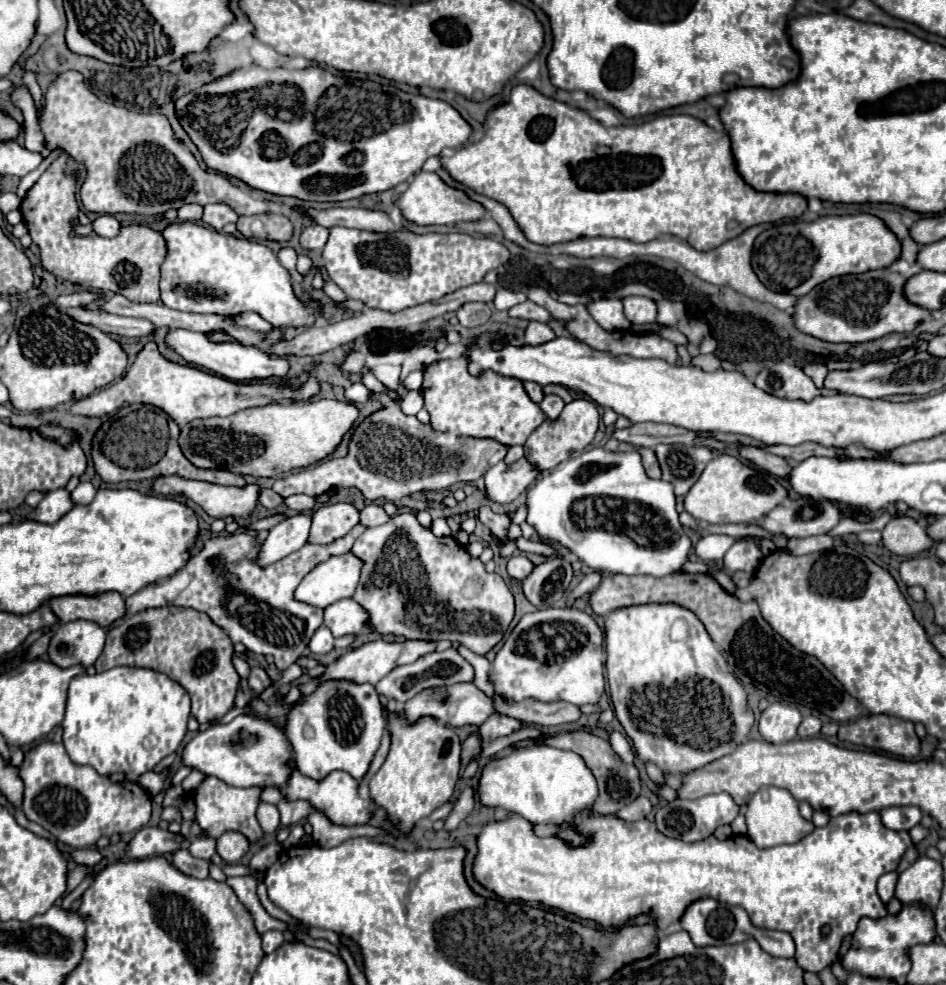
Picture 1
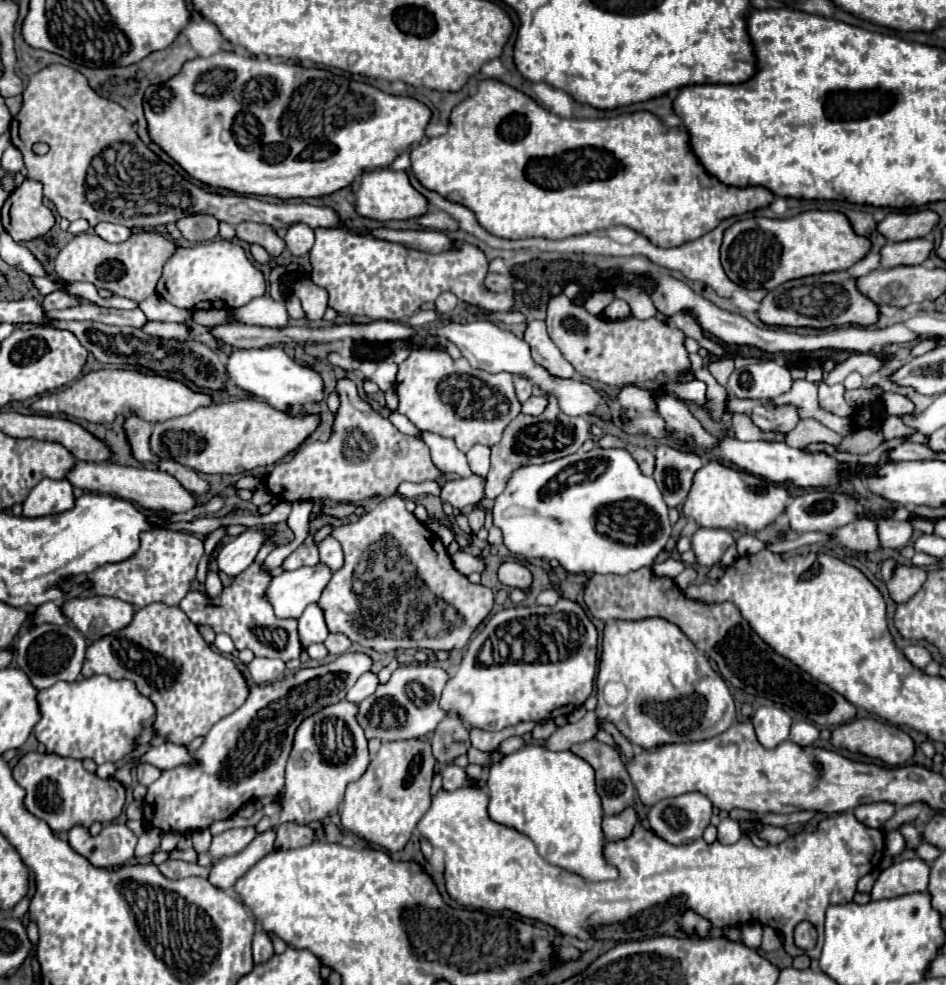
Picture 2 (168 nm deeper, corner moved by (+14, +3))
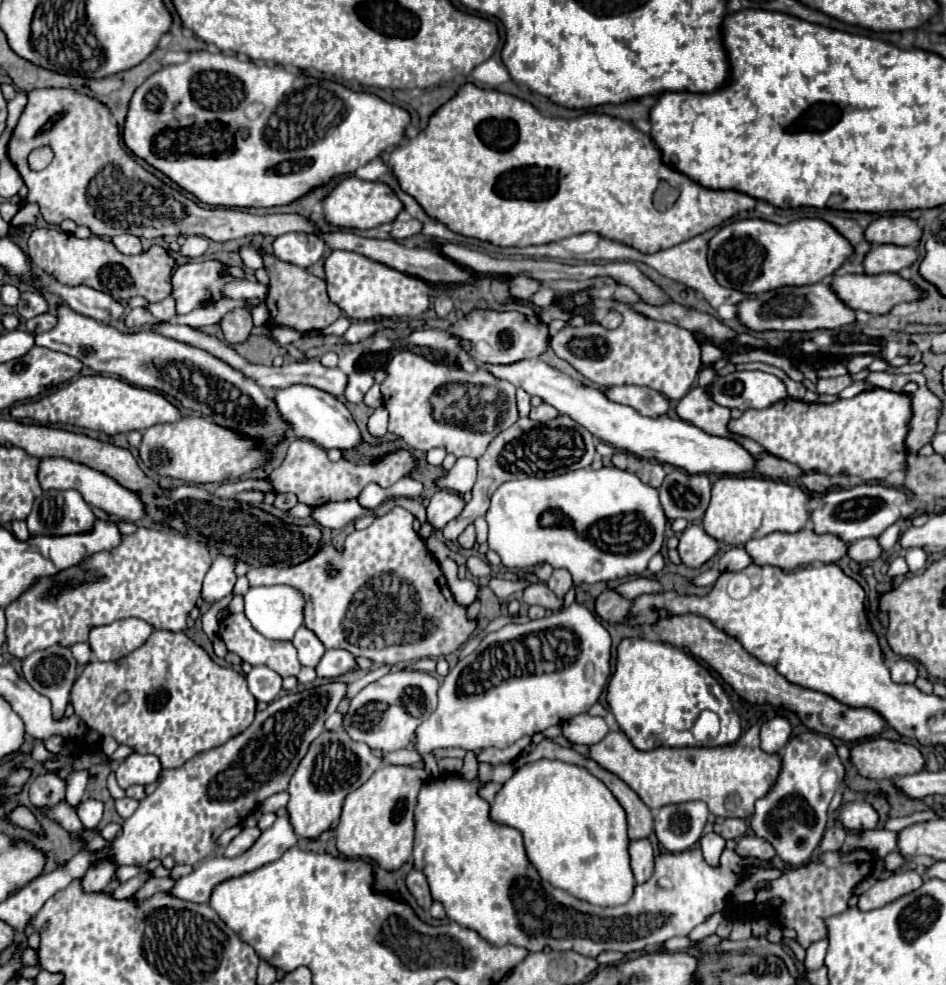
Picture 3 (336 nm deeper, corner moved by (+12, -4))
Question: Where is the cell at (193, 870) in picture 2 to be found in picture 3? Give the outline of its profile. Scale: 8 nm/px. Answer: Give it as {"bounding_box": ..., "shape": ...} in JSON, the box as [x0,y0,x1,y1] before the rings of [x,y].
{"bounding_box":[134,877,176,903],"shape":[[[152,877],[152,879],[148,879],[146,883],[144,883],[144,887],[140,889],[140,895],[142,897],[138,897],[138,893],[134,895],[136,897],[136,903],[140,903],[140,901],[144,901],[146,897],[150,897],[150,895],[154,895],[154,893],[158,893],[158,891],[168,891],[168,889],[172,889],[172,885],[176,885],[176,879],[172,879],[172,877]]]}

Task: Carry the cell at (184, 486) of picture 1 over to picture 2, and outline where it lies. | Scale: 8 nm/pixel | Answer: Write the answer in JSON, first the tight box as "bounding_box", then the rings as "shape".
{"bounding_box":[66,462,196,512],"shape":[[[74,462],[74,466],[68,470],[66,480],[80,490],[94,492],[94,494],[110,494],[122,500],[128,500],[136,504],[140,510],[152,510],[152,512],[188,512],[196,500],[194,496],[170,474],[160,470],[148,470],[148,468],[130,468],[130,466],[118,466],[118,464],[96,464],[96,462]]]}

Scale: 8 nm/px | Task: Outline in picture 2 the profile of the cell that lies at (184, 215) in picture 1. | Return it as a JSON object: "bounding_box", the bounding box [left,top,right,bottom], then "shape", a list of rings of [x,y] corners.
{"bounding_box":[176,214,218,242],"shape":[[[194,214],[194,216],[186,216],[186,218],[180,218],[176,222],[178,230],[182,232],[182,238],[186,238],[188,242],[210,242],[210,240],[216,240],[218,236],[218,220],[216,218],[210,218],[206,214]]]}

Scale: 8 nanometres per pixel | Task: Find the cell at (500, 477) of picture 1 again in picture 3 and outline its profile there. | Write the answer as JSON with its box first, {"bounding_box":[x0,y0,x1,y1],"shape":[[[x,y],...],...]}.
{"bounding_box":[426,489,466,529],"shape":[[[440,489],[432,495],[430,505],[426,507],[426,517],[434,525],[434,529],[442,529],[448,521],[460,515],[460,509],[464,509],[464,505],[466,501],[462,499],[462,495],[448,489]]]}

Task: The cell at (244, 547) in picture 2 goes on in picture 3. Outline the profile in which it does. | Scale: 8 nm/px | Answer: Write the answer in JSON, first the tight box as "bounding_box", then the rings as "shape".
{"bounding_box":[202,555,238,603],"shape":[[[218,555],[210,567],[210,571],[206,573],[206,579],[204,579],[204,585],[202,585],[202,597],[210,603],[216,603],[220,601],[222,597],[230,595],[234,585],[236,585],[236,573],[234,573],[234,567],[236,567],[238,561],[232,561],[232,557],[224,557],[224,555]]]}

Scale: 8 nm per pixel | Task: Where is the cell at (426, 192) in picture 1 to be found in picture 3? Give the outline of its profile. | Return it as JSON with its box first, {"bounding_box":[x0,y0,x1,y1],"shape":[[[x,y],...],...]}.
{"bounding_box":[324,177,404,229],"shape":[[[346,177],[336,185],[336,189],[324,199],[324,213],[328,223],[334,227],[354,227],[354,229],[374,229],[384,223],[392,223],[404,205],[396,197],[394,189],[380,181],[362,181],[358,177]]]}

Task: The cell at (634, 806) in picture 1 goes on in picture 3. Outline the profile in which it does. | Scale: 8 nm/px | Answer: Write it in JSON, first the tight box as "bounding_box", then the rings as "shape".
{"bounding_box":[628,839,654,883],"shape":[[[648,839],[630,841],[628,853],[630,853],[630,865],[632,865],[632,873],[636,877],[636,883],[644,883],[654,871],[654,853],[652,853],[650,841]]]}

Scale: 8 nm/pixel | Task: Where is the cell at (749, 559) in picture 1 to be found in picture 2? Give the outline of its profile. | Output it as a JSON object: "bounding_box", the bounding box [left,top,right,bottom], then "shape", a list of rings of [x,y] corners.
{"bounding_box":[690,528,734,568],"shape":[[[698,528],[690,538],[692,550],[696,554],[696,562],[706,568],[720,562],[722,554],[732,542],[734,536],[728,530],[708,530],[708,528]]]}

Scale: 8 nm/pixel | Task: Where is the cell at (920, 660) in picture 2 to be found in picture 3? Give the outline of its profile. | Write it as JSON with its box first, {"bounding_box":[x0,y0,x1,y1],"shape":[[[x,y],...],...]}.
{"bounding_box":[890,659,918,683],"shape":[[[898,659],[892,667],[890,667],[890,673],[892,673],[892,679],[896,683],[914,683],[916,677],[918,677],[918,669],[912,661],[908,659]]]}

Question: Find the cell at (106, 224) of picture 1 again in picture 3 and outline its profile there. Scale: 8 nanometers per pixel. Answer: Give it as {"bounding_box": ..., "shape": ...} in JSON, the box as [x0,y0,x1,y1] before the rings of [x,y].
{"bounding_box":[112,235,142,255],"shape":[[[116,235],[116,237],[112,237],[112,243],[124,255],[136,255],[142,251],[142,243],[134,235]]]}

